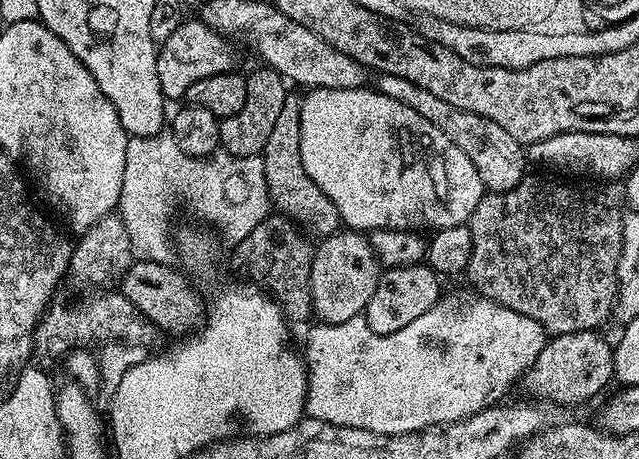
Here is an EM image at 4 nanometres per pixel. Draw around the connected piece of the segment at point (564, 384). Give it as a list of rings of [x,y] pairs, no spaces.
[[[586,329],[552,336],[544,345],[541,355],[537,355],[535,362],[521,378],[521,385],[527,388],[527,393],[531,396],[528,398],[548,406],[583,405],[586,401],[593,400],[607,384],[612,384],[615,375],[615,350],[612,342],[607,342],[601,334],[602,332]]]

